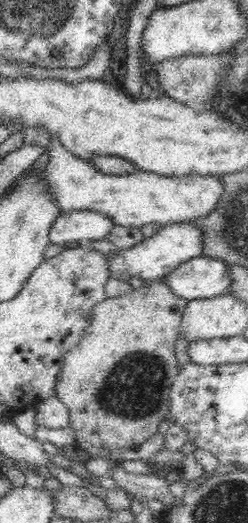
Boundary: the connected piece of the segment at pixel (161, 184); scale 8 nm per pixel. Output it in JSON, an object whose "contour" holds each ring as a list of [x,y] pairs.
{"contour":[[[56,138],[50,139],[52,144],[49,151],[49,163],[40,176],[44,178],[50,196],[57,201],[62,212],[90,210],[91,212],[101,212],[118,226],[141,228],[145,224],[159,224],[163,228],[177,223],[190,223],[193,220],[205,218],[207,214],[213,212],[224,191],[220,175],[201,176],[200,174],[193,174],[193,176],[169,177],[141,170],[125,176],[106,175],[97,171],[91,161],[78,158],[76,155],[69,153]]]}

